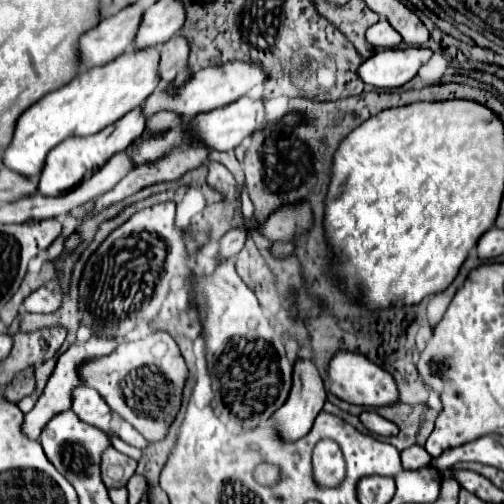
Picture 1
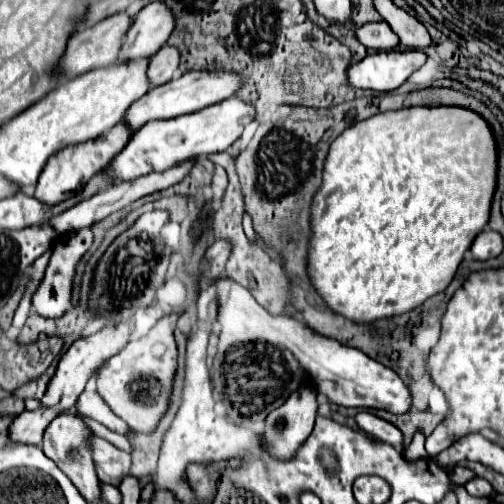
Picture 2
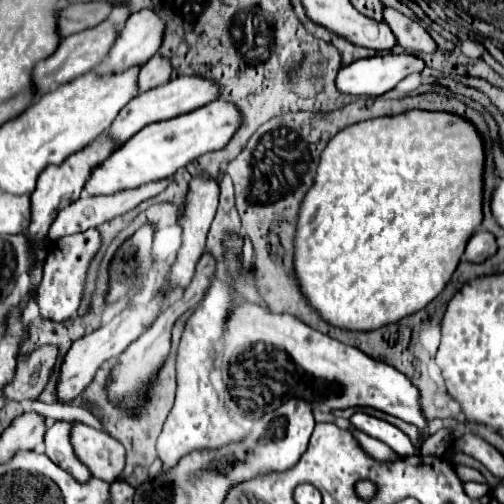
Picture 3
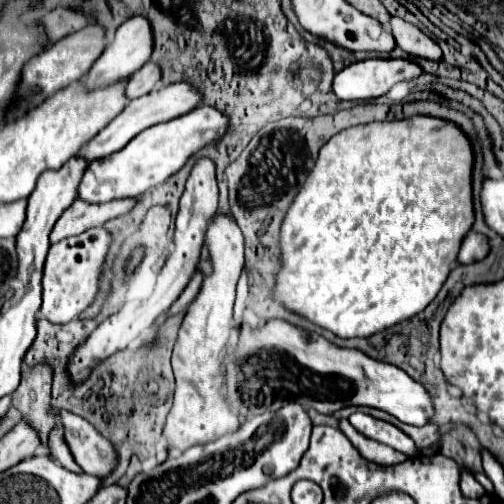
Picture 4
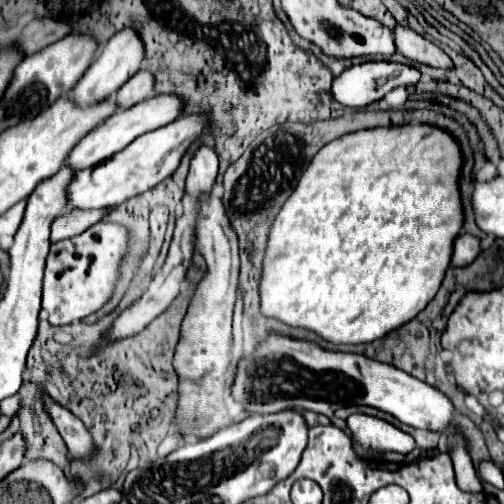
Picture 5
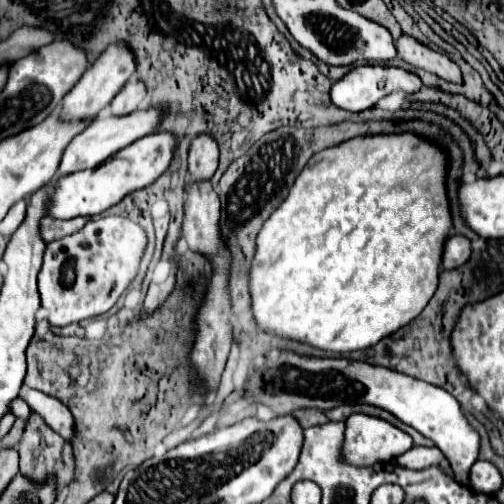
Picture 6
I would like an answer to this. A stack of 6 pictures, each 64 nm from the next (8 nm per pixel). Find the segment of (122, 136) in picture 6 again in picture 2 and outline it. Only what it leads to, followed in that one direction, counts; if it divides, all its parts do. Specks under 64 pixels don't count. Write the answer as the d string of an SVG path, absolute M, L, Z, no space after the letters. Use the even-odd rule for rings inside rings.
M186 72L180 78L170 80L164 86L156 86L152 90L148 90L140 100L136 100L126 114L122 116L122 122L132 130L140 130L146 122L152 120L164 120L164 118L176 118L182 114L192 114L198 112L210 104L222 102L230 96L234 96L234 92L240 86L240 78L236 74L228 74L228 72Z

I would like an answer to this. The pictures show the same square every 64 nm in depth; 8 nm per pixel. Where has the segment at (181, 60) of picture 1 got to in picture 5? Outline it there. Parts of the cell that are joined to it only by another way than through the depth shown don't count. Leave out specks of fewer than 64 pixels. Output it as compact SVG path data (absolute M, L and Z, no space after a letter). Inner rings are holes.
M140 70L134 74L118 92L116 92L116 106L120 110L132 108L132 104L138 104L140 100L148 100L154 96L154 78L150 72Z

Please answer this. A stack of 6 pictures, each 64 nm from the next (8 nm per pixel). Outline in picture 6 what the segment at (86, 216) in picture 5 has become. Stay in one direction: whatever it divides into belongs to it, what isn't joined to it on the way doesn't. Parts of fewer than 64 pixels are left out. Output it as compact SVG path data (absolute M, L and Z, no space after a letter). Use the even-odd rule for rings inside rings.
M42 218L40 220L40 236L44 242L58 240L62 236L78 232L90 218L72 218L72 220L52 220L52 218Z

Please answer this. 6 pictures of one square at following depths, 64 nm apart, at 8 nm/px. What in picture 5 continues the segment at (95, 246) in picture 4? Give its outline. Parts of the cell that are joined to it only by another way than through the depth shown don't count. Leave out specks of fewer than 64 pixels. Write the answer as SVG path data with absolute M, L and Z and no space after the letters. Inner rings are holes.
M100 220L82 234L50 246L42 282L42 308L48 312L48 322L52 326L72 324L108 304L122 272L130 236L124 224Z

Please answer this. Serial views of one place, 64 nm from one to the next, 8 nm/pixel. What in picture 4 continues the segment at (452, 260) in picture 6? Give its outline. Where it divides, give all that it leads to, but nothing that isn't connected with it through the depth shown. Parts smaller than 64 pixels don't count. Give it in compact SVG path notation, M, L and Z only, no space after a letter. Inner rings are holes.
M468 232L462 240L460 252L458 252L458 262L460 264L472 264L482 260L488 254L488 238L476 232Z

